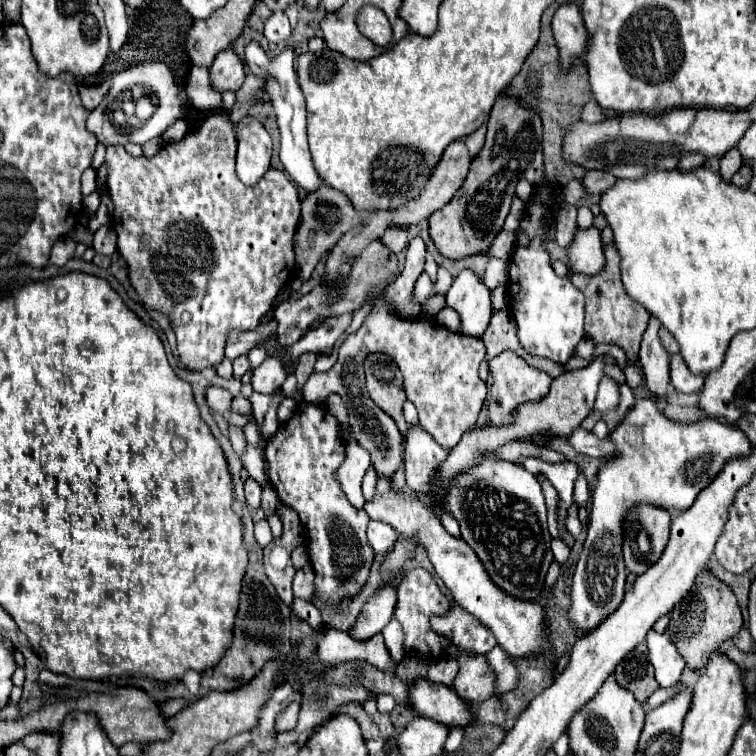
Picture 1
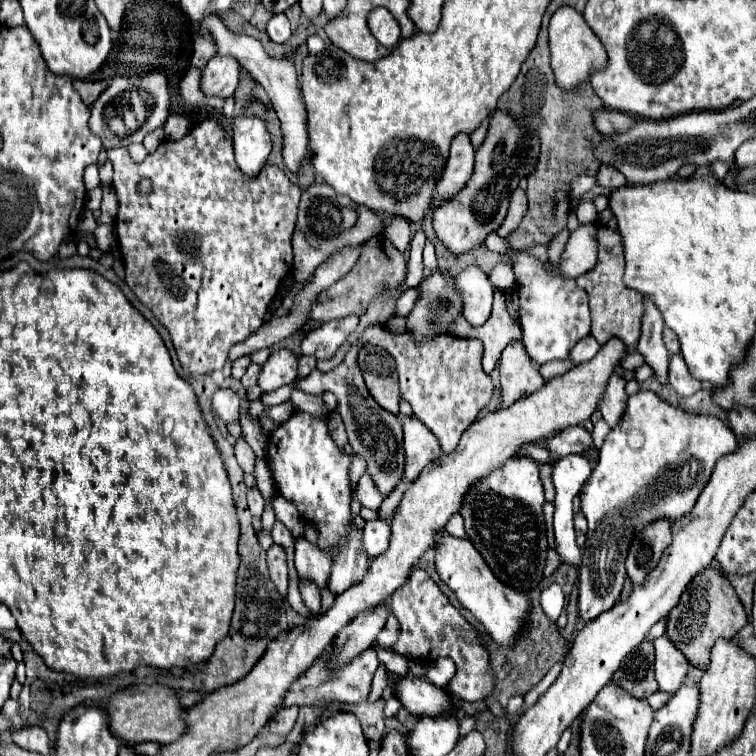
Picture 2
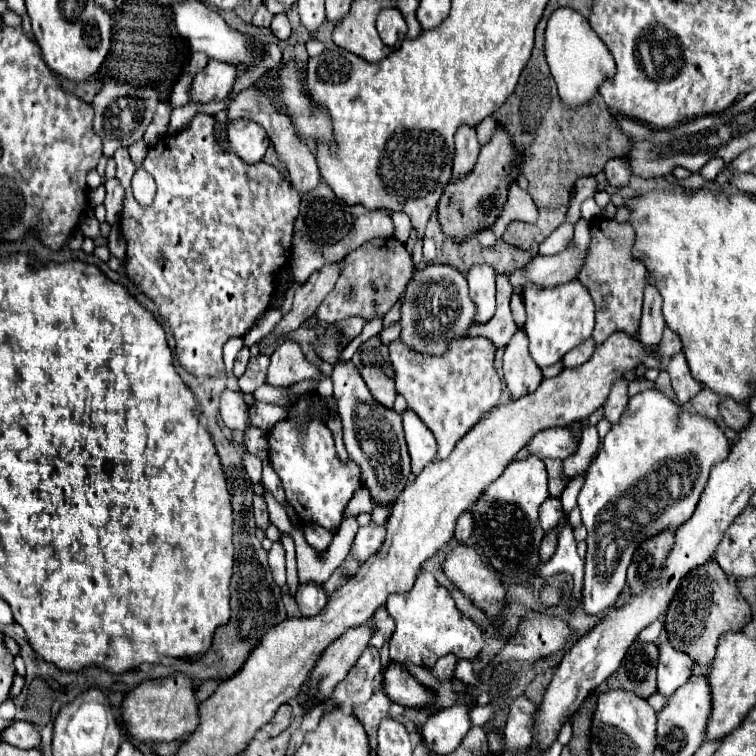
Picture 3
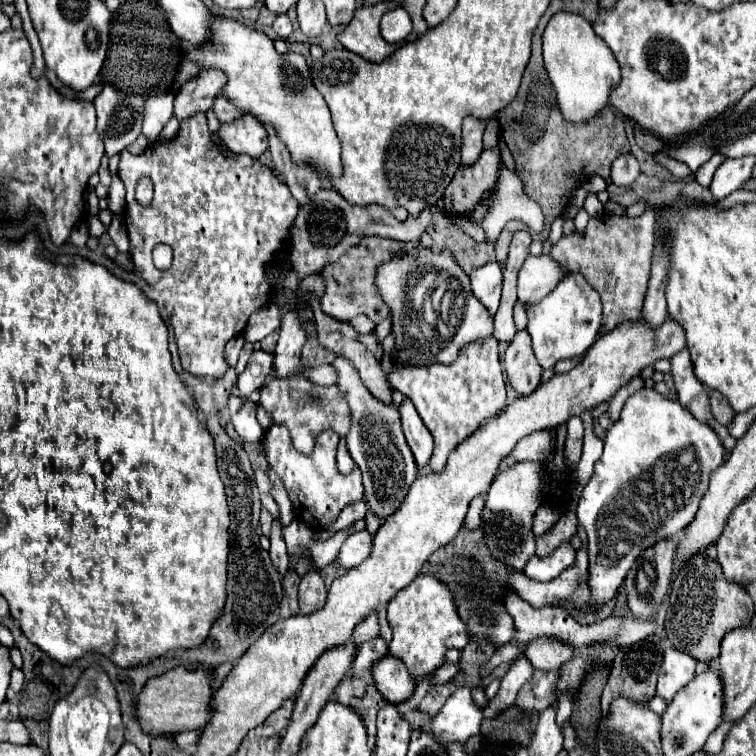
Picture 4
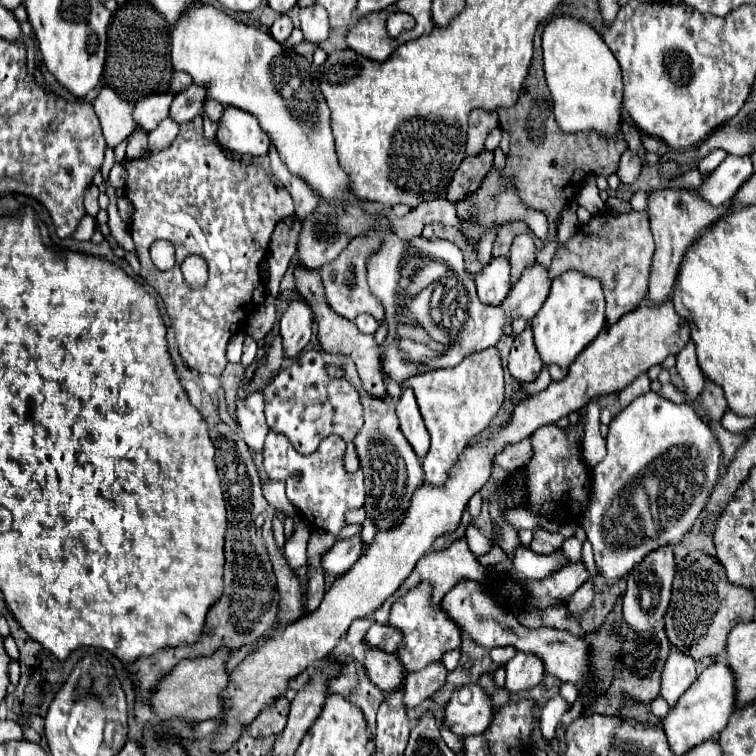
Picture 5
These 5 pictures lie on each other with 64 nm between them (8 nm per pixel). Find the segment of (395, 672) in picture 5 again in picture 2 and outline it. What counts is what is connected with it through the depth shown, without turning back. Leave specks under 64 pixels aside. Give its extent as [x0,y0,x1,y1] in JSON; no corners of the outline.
[392,676,454,716]

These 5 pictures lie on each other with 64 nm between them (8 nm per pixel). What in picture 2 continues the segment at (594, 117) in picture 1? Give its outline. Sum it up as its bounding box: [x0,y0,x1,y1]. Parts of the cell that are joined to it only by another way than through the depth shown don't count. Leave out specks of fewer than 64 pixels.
[594,110,634,134]

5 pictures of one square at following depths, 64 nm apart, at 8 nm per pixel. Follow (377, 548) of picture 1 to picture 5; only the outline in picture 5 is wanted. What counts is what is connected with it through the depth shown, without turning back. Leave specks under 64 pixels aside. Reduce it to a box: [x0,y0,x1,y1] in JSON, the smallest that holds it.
[320,534,364,576]

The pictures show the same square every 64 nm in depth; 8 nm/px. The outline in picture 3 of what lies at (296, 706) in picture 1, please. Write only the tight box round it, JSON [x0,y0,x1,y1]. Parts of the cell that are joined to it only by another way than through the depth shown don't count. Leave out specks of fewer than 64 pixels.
[262,704,292,736]

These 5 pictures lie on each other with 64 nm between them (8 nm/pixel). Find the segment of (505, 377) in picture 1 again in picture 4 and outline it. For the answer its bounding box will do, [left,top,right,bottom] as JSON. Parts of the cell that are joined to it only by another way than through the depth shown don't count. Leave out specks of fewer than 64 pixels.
[504,330,542,396]

